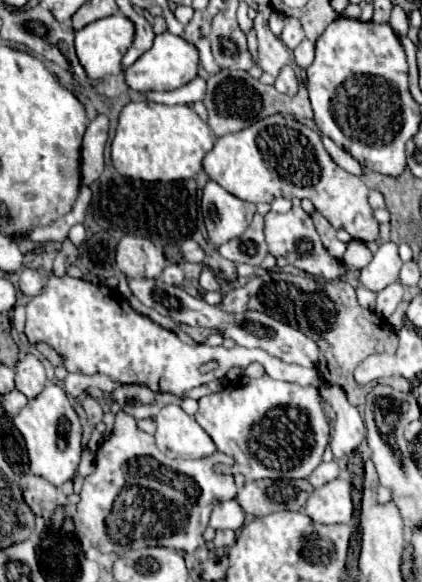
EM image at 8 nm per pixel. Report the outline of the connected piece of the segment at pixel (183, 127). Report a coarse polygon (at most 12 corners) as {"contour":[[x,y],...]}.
{"contour":[[189,106],[121,110],[121,176],[189,180],[215,136]]}

